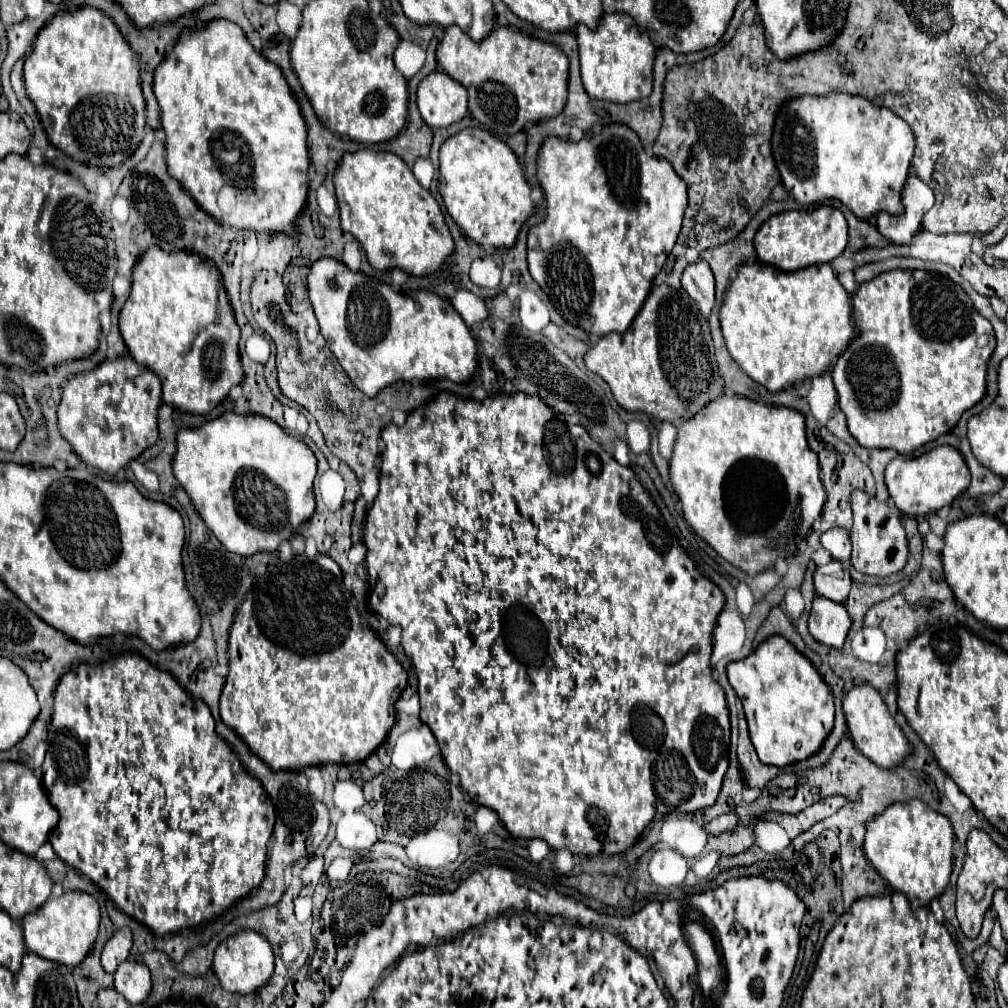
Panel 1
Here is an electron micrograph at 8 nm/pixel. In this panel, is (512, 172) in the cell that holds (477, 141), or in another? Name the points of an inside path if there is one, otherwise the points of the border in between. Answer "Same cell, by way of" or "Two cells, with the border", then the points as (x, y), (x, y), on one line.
Same cell, by way of (505, 172)

